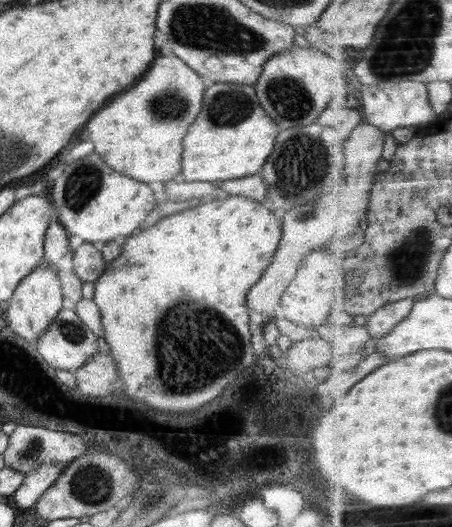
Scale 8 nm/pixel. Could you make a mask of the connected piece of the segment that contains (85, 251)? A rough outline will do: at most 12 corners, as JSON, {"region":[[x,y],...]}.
{"region":[[90,242],[73,250],[73,272],[95,282],[108,263]]}

